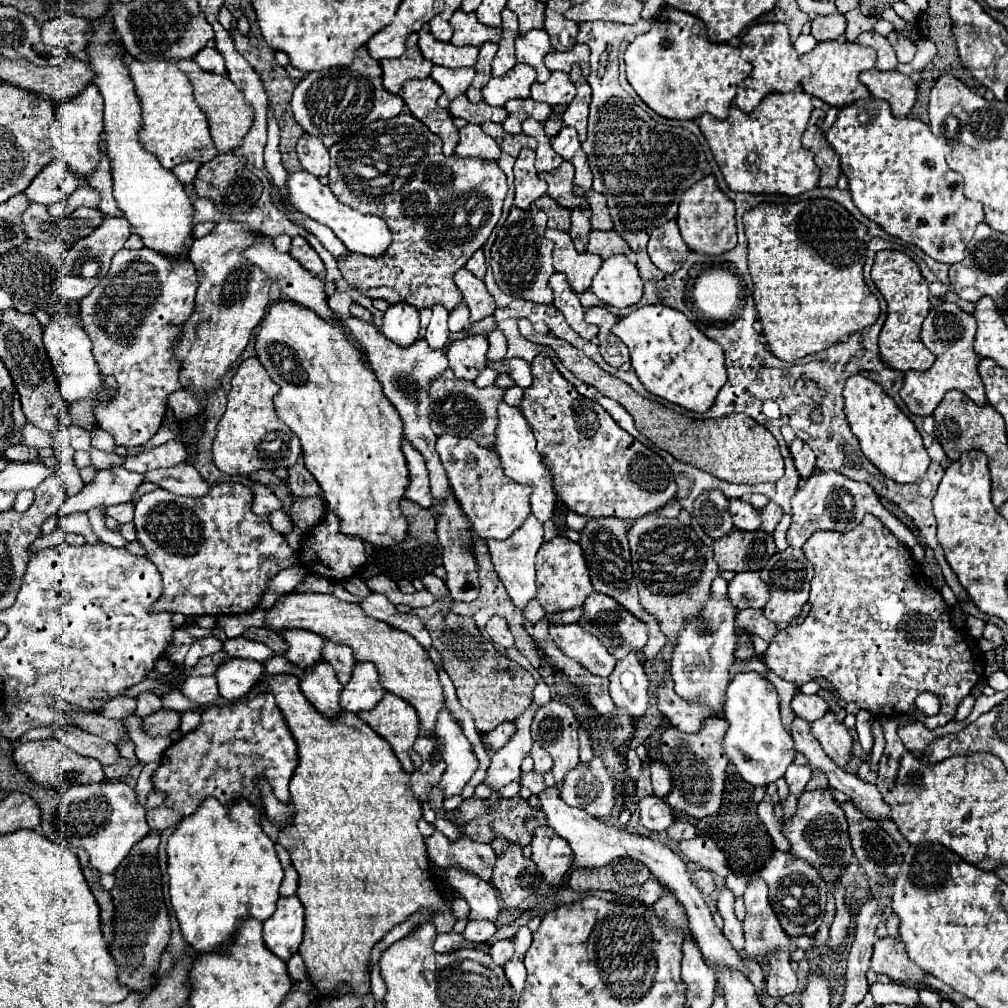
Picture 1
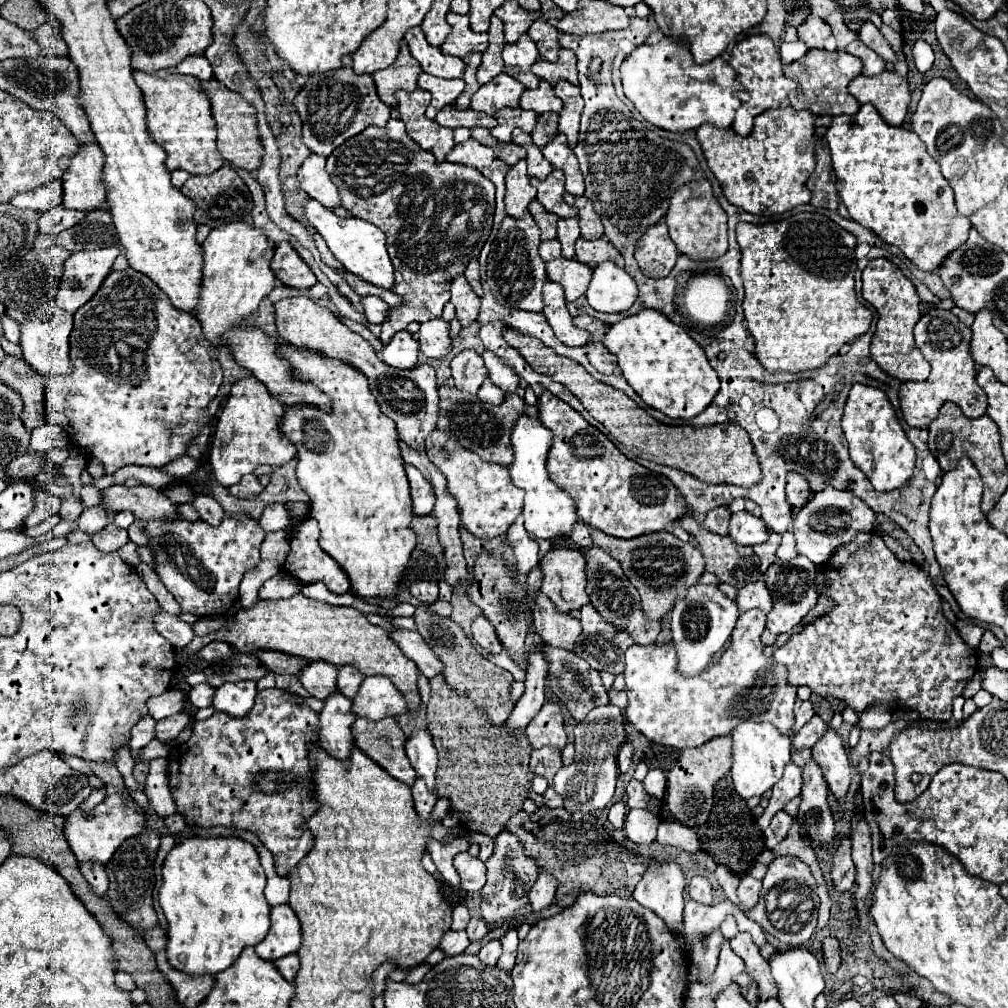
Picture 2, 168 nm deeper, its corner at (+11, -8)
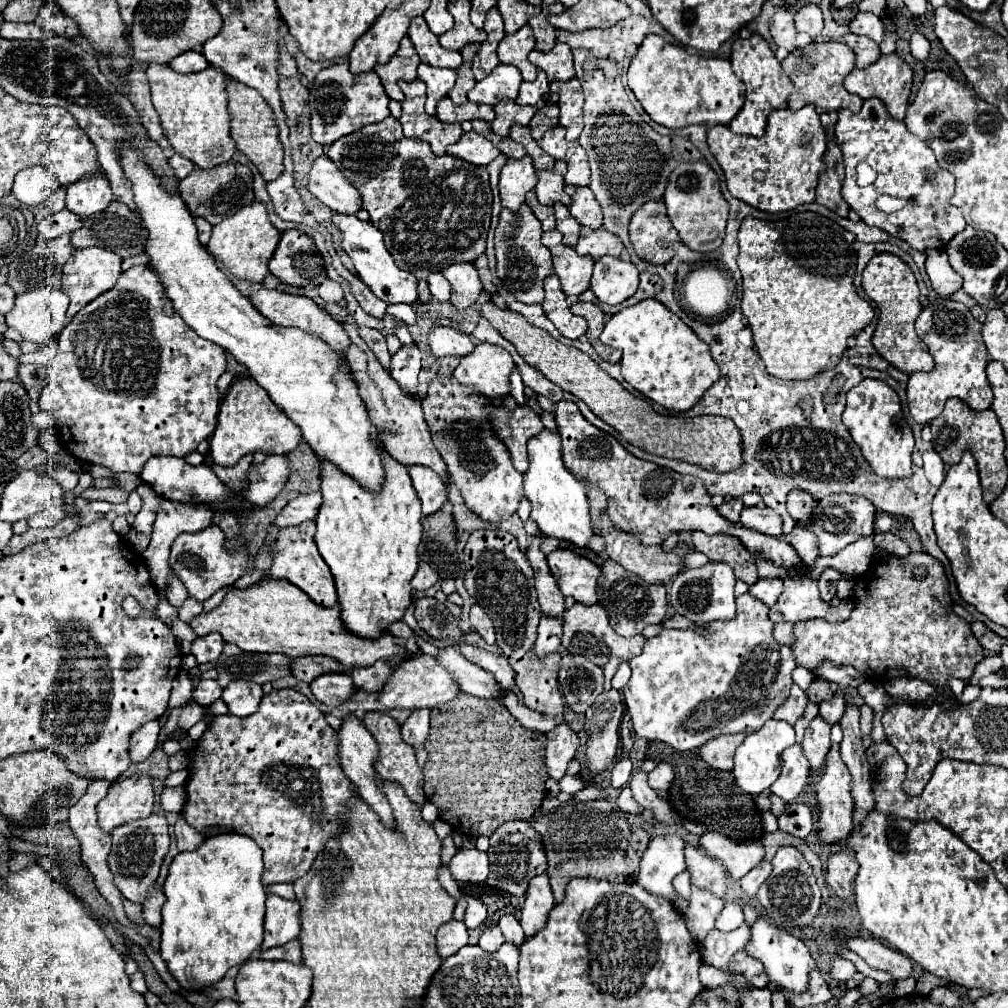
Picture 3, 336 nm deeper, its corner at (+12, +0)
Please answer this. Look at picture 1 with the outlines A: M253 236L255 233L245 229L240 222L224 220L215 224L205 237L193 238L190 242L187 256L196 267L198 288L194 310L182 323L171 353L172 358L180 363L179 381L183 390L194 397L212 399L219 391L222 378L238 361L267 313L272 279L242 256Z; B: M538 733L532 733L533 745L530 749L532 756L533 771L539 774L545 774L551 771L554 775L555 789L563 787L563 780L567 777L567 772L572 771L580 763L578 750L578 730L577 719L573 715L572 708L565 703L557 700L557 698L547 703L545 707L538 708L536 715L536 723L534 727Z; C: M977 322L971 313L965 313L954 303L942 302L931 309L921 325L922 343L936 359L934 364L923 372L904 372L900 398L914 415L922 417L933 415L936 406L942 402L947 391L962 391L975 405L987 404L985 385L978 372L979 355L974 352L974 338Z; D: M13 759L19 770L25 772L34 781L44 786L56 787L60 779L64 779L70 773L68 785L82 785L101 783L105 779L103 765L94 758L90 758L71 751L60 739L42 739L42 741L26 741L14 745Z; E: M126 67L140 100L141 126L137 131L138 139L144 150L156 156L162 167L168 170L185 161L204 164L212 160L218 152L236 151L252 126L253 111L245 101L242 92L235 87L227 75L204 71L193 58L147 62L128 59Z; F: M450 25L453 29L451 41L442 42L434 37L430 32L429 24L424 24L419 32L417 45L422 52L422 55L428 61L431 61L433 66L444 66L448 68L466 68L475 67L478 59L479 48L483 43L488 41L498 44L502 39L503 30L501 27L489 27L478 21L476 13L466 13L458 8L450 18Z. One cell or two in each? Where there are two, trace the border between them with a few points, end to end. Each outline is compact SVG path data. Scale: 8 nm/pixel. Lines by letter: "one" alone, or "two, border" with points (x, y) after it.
A: one
B: two, border (533, 742), (537, 742), (552, 759), (551, 770)
C: one
D: one
E: two, border (174, 61), (188, 79), (192, 88), (193, 99), (205, 116), (211, 141), (219, 151)
F: two, border (448, 42), (457, 46), (474, 45), (478, 48)

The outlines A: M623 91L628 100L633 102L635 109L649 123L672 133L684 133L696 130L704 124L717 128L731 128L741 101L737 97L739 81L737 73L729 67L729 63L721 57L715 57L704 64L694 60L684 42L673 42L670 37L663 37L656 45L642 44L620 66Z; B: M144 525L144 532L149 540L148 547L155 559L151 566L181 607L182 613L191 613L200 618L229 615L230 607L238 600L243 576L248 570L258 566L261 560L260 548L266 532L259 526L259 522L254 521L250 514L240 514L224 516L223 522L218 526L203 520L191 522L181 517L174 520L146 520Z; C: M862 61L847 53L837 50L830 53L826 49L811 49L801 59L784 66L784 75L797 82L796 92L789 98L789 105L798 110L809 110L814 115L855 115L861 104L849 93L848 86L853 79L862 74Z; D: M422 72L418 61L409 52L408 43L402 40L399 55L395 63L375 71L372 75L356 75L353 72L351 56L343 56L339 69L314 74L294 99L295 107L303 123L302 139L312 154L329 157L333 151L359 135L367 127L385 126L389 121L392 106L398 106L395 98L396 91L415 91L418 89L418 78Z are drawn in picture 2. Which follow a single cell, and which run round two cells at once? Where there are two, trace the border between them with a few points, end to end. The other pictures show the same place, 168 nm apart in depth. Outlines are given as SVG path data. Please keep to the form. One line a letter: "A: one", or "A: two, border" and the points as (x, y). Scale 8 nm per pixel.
A: one
B: one
C: one
D: two, border (373, 76), (376, 93), (386, 104), (391, 106)

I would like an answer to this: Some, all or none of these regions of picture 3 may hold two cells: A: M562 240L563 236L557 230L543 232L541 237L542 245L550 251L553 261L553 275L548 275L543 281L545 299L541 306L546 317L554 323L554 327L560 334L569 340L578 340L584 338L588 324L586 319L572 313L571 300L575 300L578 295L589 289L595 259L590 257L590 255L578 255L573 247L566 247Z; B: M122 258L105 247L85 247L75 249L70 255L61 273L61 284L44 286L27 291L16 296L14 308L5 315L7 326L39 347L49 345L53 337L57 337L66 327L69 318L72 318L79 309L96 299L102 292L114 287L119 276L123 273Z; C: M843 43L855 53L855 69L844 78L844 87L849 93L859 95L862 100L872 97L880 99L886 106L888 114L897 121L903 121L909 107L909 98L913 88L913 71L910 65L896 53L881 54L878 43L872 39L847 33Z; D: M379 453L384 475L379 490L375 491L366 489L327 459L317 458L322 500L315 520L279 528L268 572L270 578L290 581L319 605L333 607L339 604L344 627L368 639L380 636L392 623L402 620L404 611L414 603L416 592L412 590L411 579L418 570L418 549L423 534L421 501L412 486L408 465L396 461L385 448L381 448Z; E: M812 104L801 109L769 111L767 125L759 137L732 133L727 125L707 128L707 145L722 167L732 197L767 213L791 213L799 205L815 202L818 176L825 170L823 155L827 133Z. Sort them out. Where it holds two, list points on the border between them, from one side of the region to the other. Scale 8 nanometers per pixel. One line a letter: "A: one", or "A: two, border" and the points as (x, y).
A: two, border (553, 274), (558, 278), (561, 290), (570, 300)
B: two, border (61, 284), (61, 291), (69, 301), (66, 310), (68, 318)
C: two, border (880, 53), (878, 58), (867, 66), (855, 68)
D: two, border (315, 519), (316, 530), (313, 541), (321, 558), (331, 572), (336, 589), (337, 603)
E: one

